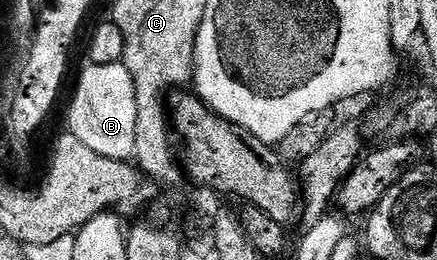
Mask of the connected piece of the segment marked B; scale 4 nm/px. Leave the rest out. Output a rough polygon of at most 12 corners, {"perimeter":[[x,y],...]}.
{"perimeter":[[123,63],[87,65],[71,135],[111,160],[135,157],[138,98]]}

